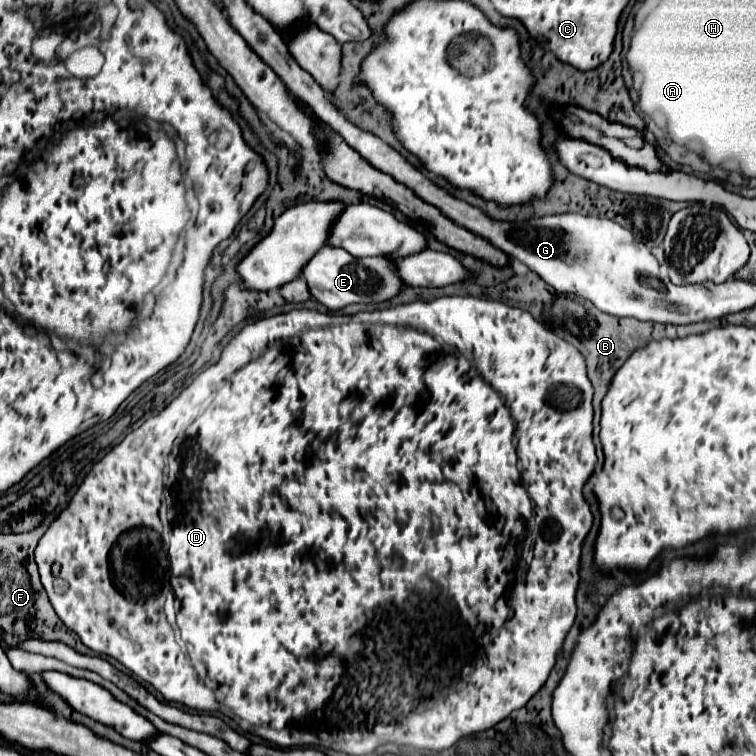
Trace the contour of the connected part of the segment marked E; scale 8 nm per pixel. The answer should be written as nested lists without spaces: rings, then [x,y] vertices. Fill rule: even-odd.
[[[322,247],[302,269],[302,277],[306,279],[308,291],[312,299],[336,311],[350,303],[382,303],[392,299],[404,285],[396,281],[392,269],[388,269],[388,257],[352,257],[344,253],[344,249]]]

